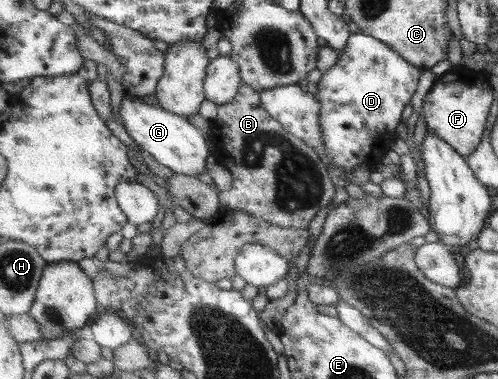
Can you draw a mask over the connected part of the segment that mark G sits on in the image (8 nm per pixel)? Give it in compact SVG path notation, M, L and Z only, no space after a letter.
M129 96L122 99L119 115L128 135L160 164L175 173L187 176L206 172L206 159L212 154L208 140L203 132L190 124L184 116Z

